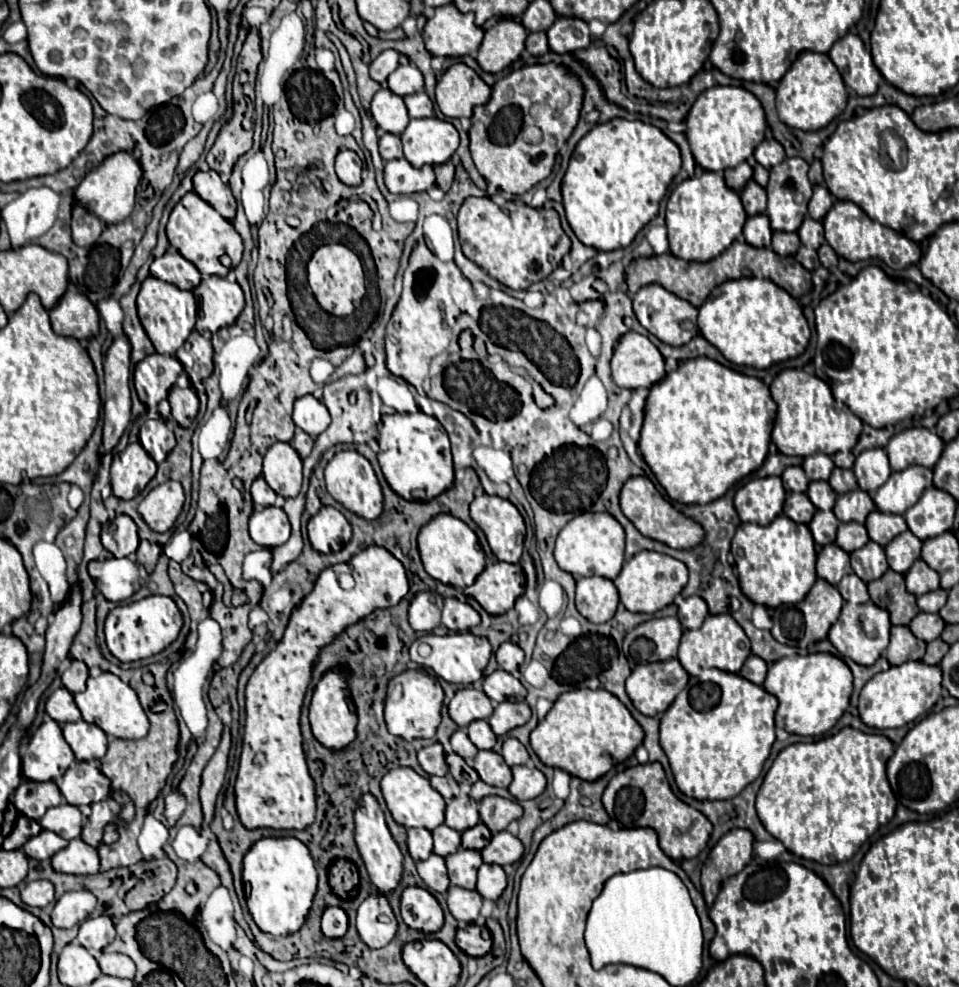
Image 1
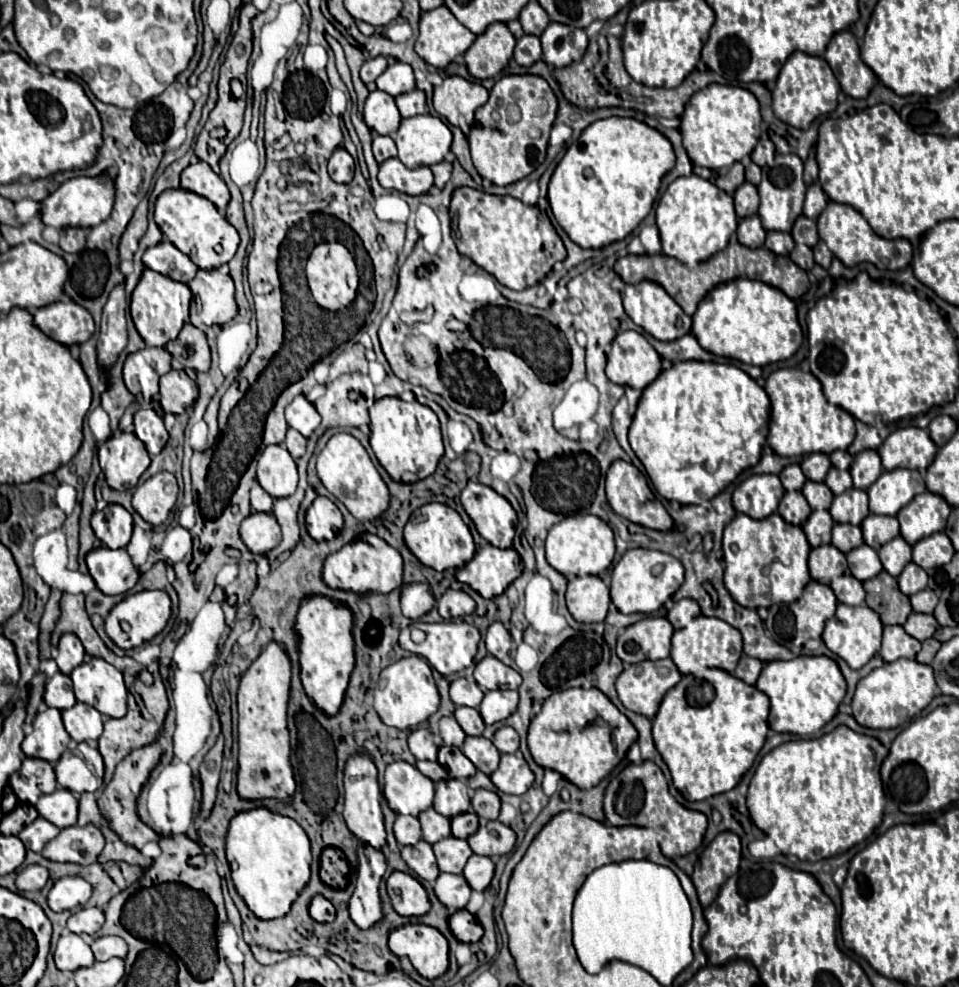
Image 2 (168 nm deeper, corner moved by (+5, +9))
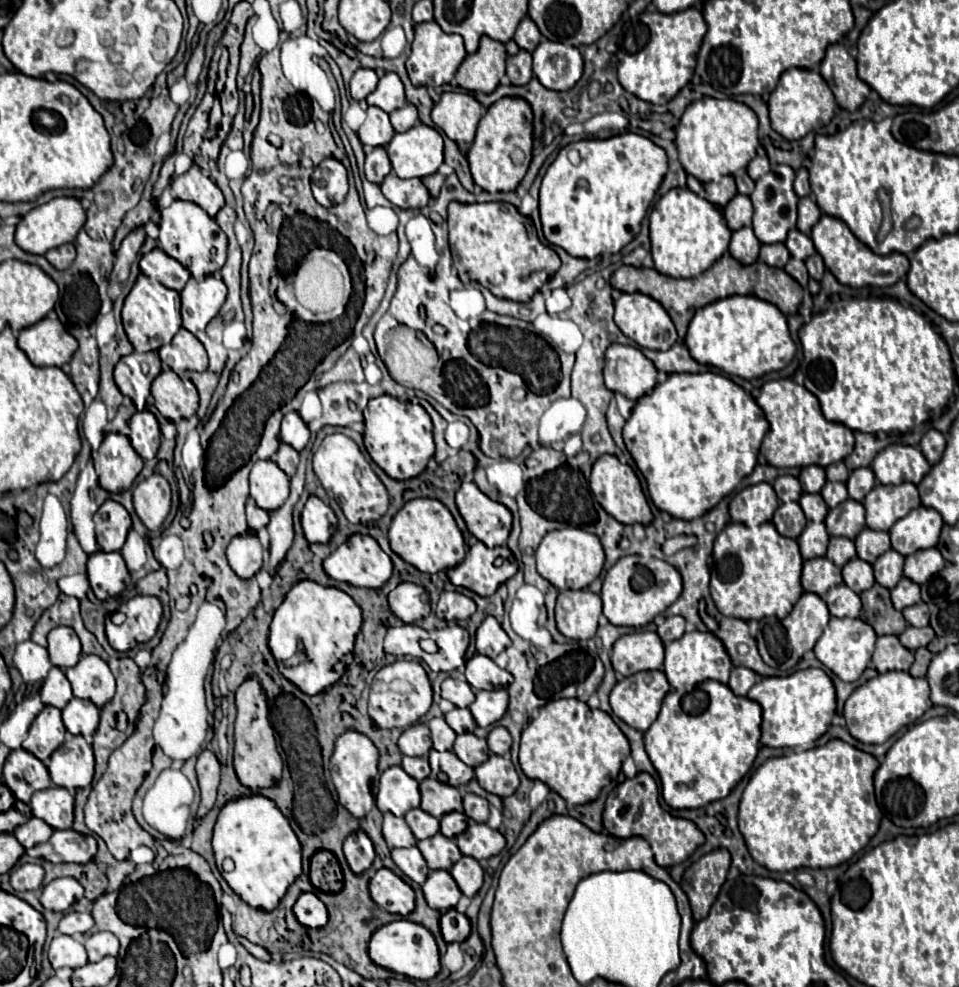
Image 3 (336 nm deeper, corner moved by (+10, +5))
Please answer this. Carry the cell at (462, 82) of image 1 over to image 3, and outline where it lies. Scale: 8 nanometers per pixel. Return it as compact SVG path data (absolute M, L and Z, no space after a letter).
M446 91L432 107L432 121L456 143L472 143L482 119L482 105L470 93Z

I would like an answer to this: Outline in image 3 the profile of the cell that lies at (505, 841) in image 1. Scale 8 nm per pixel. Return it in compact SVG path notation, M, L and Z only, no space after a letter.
M470 821L468 829L456 837L456 843L462 855L470 855L480 861L498 855L504 849L506 839L500 831L490 829L486 823Z

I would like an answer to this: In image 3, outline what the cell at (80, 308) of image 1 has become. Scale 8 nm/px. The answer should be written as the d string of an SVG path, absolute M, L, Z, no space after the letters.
M44 317L38 323L18 331L18 345L38 367L62 367L78 349L76 337L60 325L58 317Z

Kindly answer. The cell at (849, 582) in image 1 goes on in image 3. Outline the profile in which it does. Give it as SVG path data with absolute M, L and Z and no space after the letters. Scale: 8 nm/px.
M836 585L832 587L824 597L830 613L834 617L858 617L860 613L860 597L848 589L848 585Z

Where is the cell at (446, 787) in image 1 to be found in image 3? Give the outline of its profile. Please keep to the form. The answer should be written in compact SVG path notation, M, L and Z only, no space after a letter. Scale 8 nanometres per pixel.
M404 757L404 759L402 759L402 769L404 769L410 777L414 777L416 781L422 781L422 779L426 779L426 777L430 775L430 765L428 765L428 761L424 761L424 759L420 759L420 757Z

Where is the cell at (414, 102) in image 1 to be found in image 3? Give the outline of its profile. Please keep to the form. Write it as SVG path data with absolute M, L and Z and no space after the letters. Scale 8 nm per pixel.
M406 103L404 107L396 109L396 113L390 113L390 121L396 131L408 131L418 123L418 109L412 103Z

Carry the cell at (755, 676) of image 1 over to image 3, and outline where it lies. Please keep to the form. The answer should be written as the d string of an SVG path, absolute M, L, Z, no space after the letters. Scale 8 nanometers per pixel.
M734 667L730 673L730 683L728 687L736 693L736 695L746 695L752 685L756 683L756 673L752 673L752 669L744 669L744 667Z

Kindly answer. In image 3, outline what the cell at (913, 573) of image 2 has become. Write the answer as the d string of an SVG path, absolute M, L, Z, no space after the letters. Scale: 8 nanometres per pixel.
M902 577L898 581L898 585L892 589L892 603L896 609L904 609L904 607L910 607L910 605L916 605L920 603L920 587L908 579L908 577Z

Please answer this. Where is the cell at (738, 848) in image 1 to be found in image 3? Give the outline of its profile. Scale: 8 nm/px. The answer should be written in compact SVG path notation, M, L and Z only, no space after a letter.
M714 849L712 853L706 853L696 863L692 863L684 873L680 885L690 899L694 921L700 921L708 915L710 905L716 901L716 895L726 881L728 869L728 849Z

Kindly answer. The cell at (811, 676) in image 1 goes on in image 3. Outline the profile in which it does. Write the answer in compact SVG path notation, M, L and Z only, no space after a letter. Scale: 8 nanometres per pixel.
M804 669L786 677L762 677L748 693L762 707L762 743L768 747L810 747L822 737L836 713L836 689L822 669Z

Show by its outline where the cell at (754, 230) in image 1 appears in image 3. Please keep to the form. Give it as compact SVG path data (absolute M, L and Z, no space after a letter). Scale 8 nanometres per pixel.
M744 227L744 229L738 229L736 233L732 233L730 255L734 259L738 259L744 265L750 265L758 259L758 251L760 251L760 241L756 239L752 227Z

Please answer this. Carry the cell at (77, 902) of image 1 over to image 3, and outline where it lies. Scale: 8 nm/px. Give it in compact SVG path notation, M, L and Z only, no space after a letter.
M60 877L50 881L40 897L44 909L50 911L68 911L76 901L84 897L84 887L72 877Z

